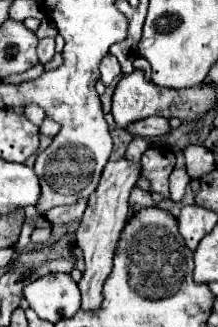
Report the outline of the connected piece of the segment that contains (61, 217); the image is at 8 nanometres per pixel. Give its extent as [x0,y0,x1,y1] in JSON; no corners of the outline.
[45,200,87,224]

